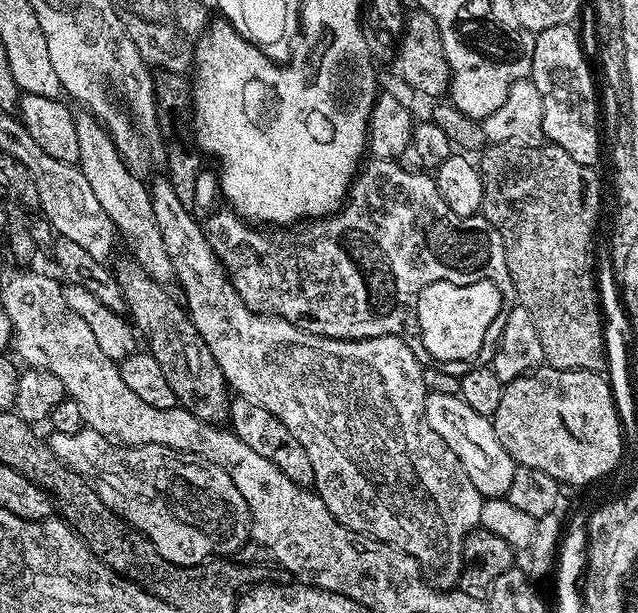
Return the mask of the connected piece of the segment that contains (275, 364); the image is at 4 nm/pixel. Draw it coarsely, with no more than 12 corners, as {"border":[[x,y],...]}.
{"border":[[170,182],[153,215],[238,396],[356,535],[454,590],[485,499],[403,337],[256,313]]}

